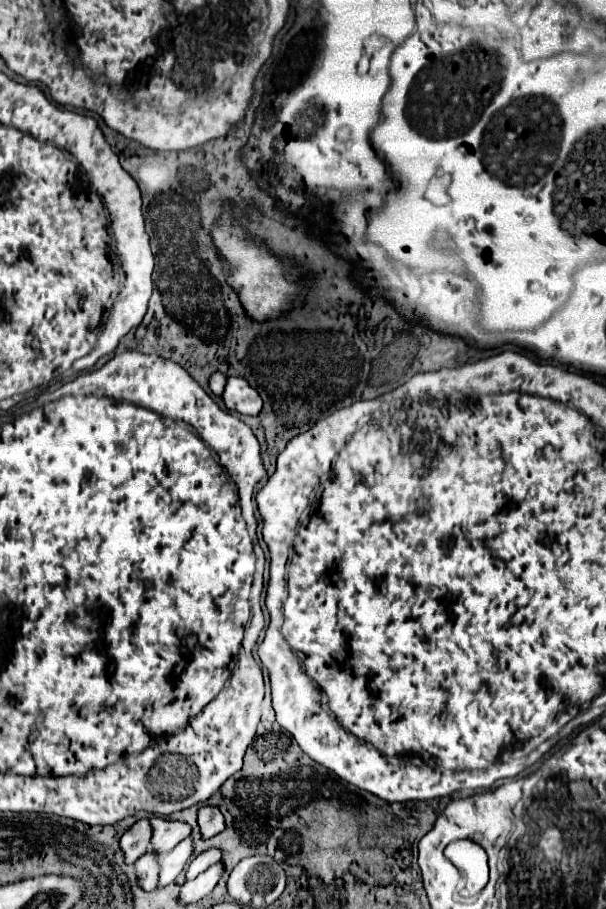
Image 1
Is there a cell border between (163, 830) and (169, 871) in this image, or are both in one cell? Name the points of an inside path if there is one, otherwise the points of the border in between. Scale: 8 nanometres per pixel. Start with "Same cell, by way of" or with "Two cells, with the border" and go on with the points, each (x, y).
Two cells, with the border (158, 857), (168, 853), (180, 841), (191, 836)

